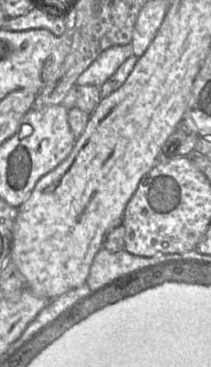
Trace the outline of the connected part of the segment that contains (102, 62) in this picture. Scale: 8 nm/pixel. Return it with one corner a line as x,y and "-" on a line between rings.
131,43
112,46
104,50
77,78
75,86
95,85
100,87
132,55
134,53

